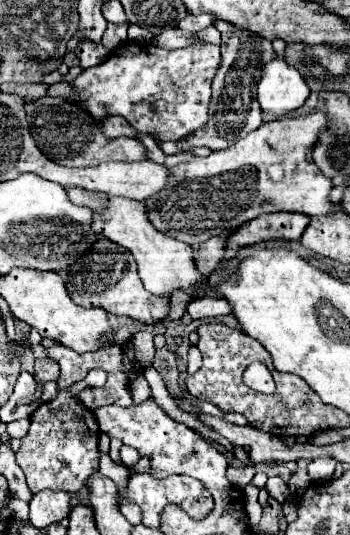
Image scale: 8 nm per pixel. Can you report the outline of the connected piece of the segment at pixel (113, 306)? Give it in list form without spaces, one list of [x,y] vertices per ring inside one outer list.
[[[98,237],[92,249],[86,255],[82,255],[74,265],[70,265],[66,273],[68,295],[80,307],[102,307],[110,315],[128,317],[144,325],[164,323],[170,313],[168,299],[156,297],[144,289],[132,253],[118,247],[106,237]]]

